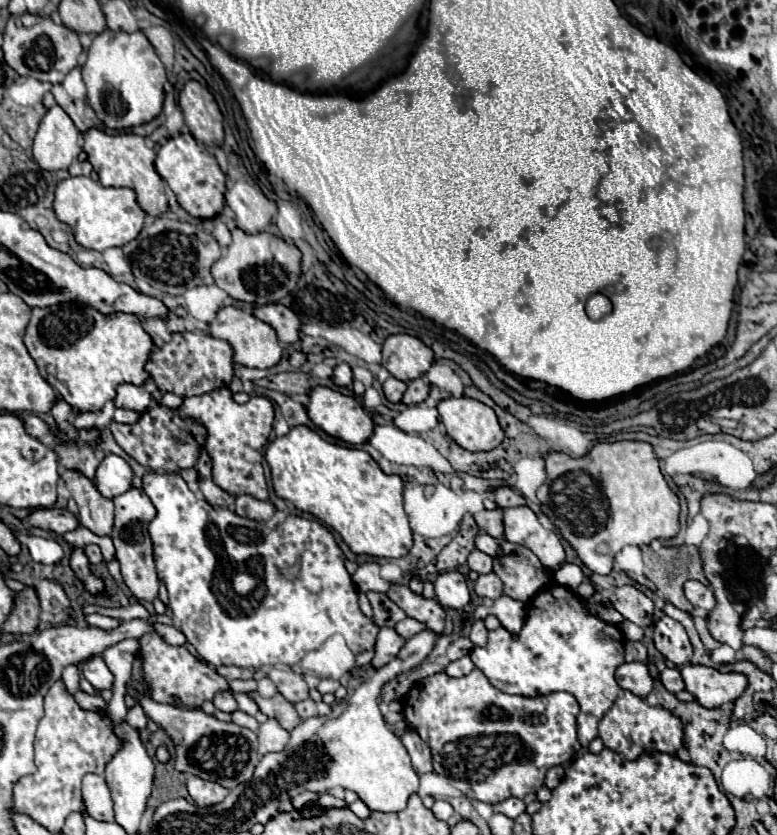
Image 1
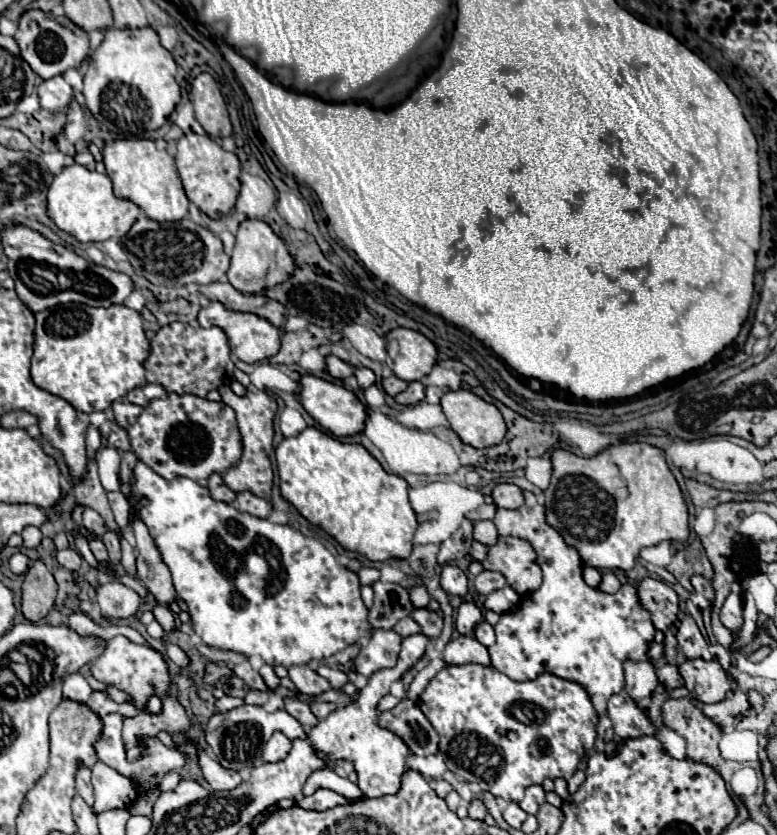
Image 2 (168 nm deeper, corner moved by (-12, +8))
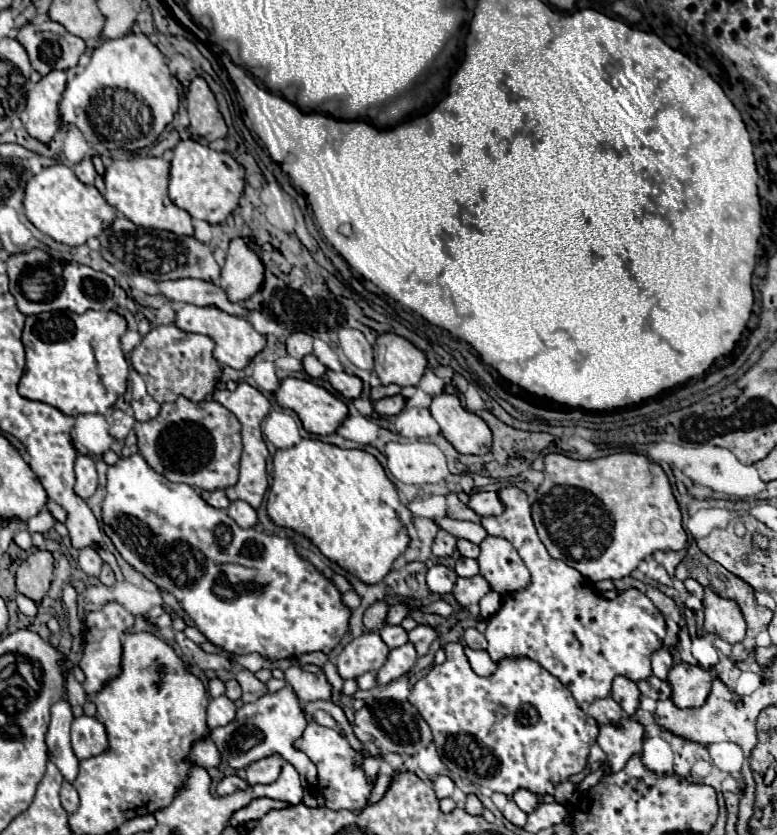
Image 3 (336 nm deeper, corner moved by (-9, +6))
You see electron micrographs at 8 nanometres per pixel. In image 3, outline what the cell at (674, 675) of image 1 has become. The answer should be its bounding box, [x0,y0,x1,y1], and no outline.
[637,677,671,699]

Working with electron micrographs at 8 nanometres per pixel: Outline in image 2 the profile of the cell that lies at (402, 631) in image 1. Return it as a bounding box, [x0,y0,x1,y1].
[394,617,422,637]

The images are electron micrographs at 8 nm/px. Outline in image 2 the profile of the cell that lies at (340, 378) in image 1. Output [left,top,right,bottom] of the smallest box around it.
[326,355,354,379]

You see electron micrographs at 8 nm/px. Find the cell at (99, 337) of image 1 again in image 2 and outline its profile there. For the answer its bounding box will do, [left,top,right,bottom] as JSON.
[32,303,150,413]

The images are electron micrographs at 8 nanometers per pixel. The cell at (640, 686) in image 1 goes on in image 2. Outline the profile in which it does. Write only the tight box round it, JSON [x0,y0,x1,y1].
[624,661,658,705]

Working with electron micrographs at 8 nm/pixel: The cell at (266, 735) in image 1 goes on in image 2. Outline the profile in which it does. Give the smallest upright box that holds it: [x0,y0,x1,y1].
[264,731,292,763]

